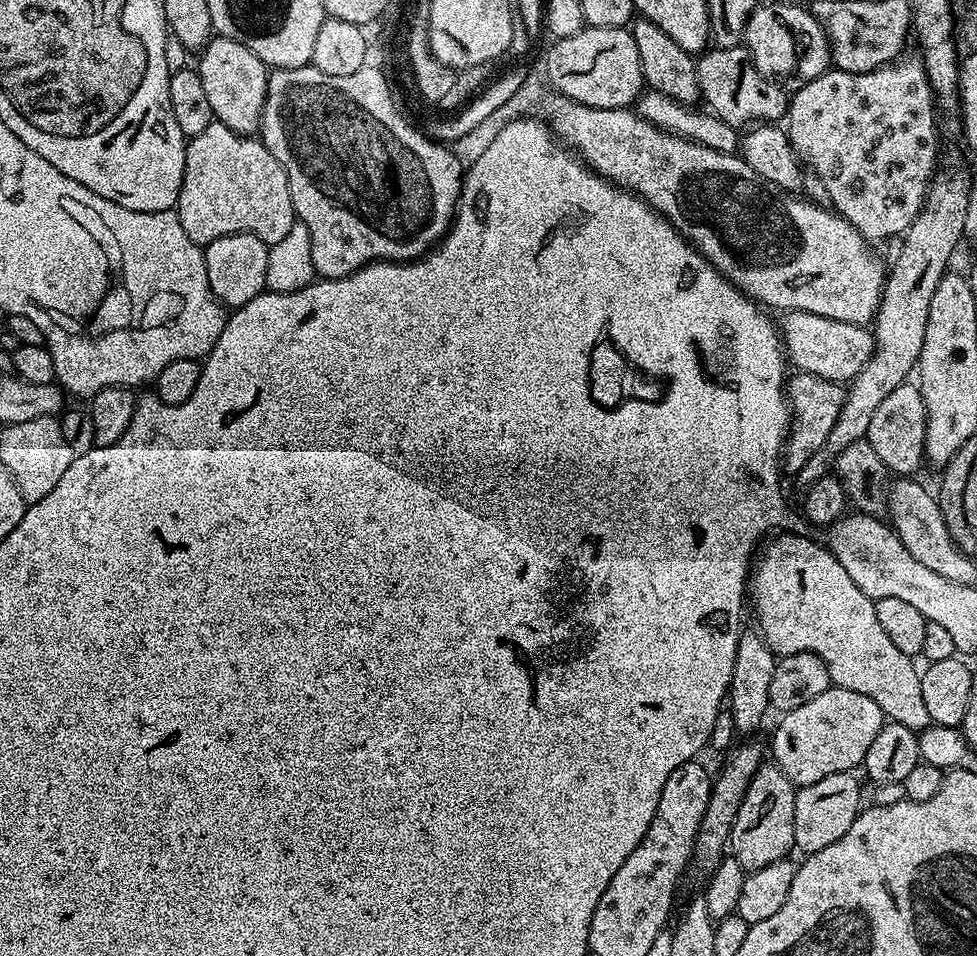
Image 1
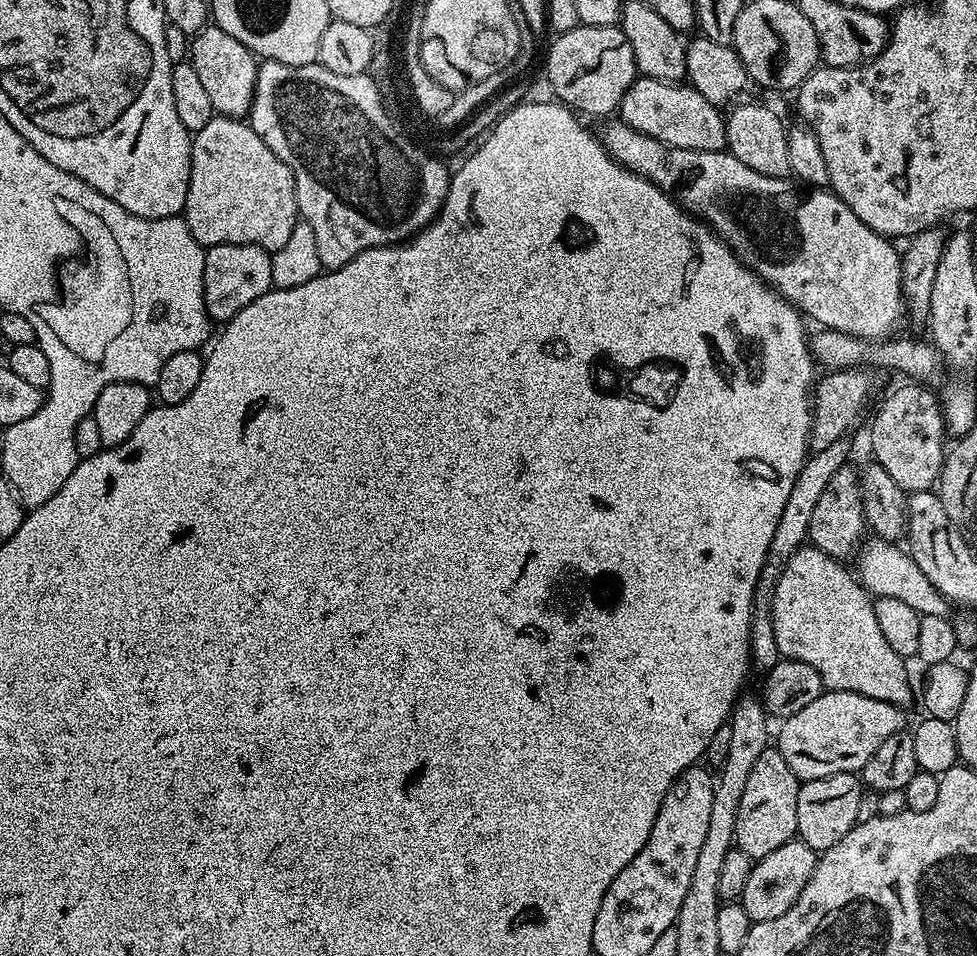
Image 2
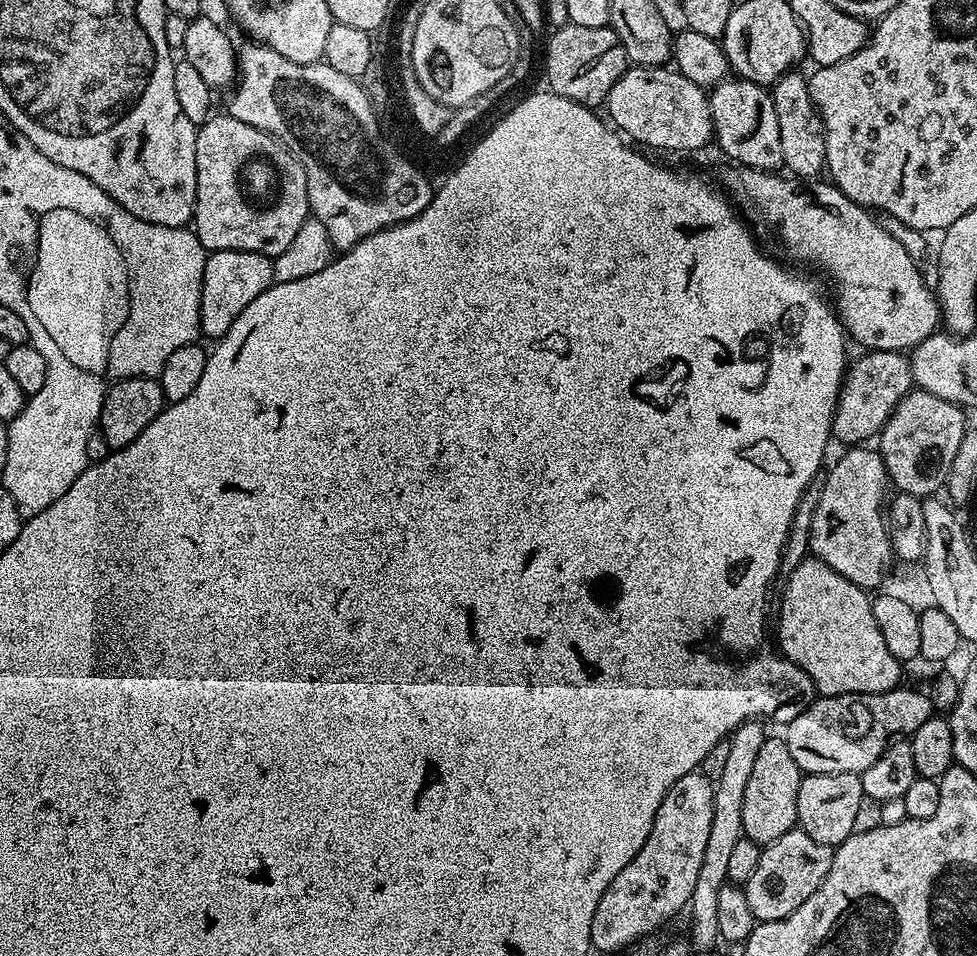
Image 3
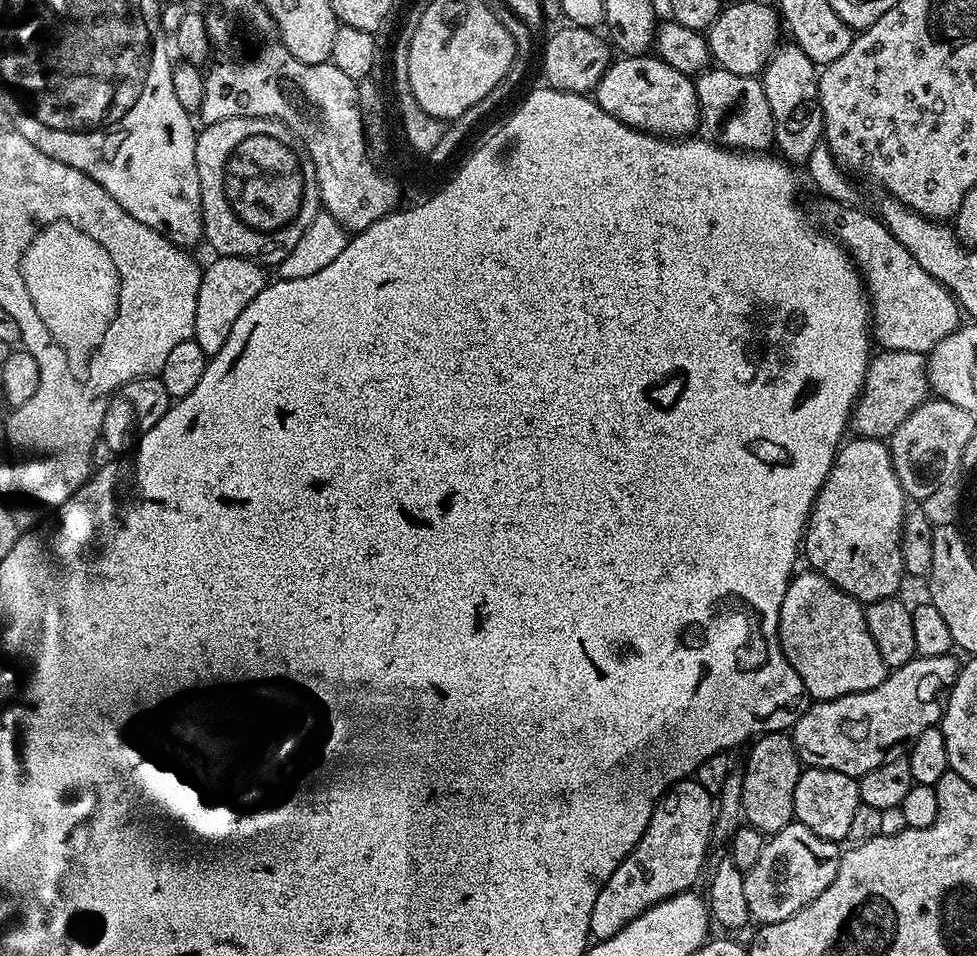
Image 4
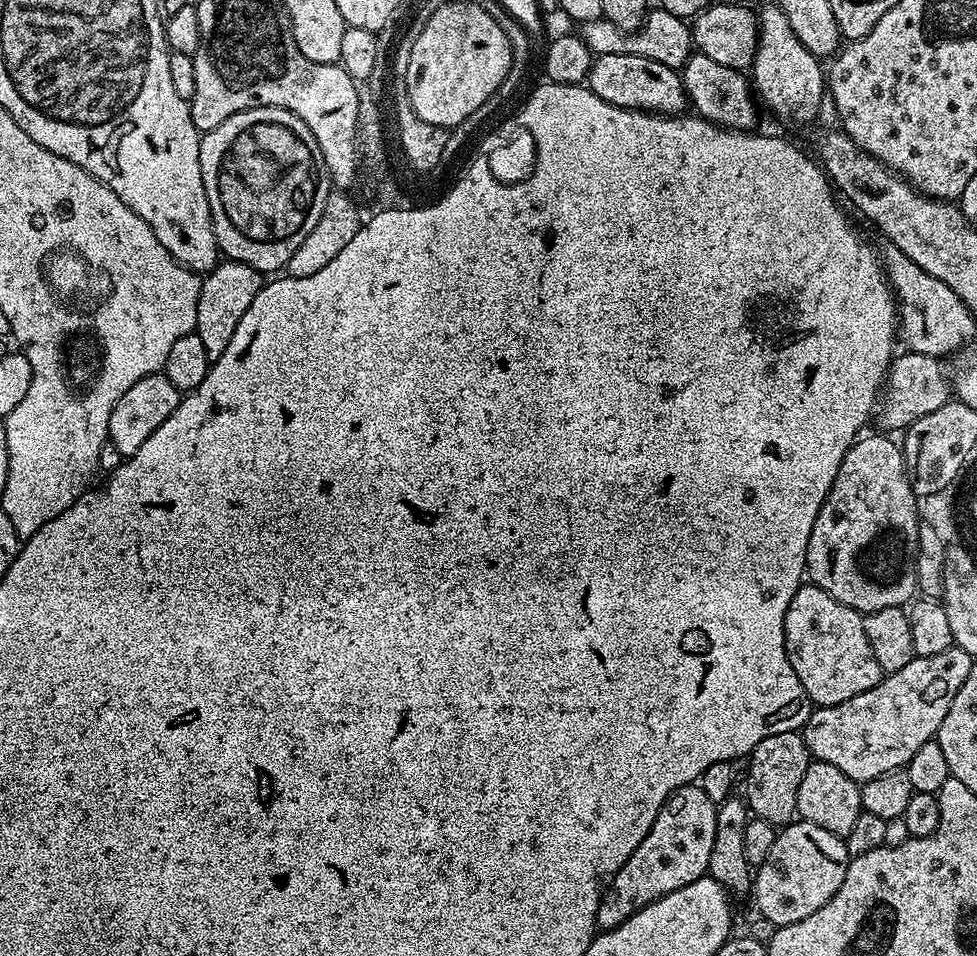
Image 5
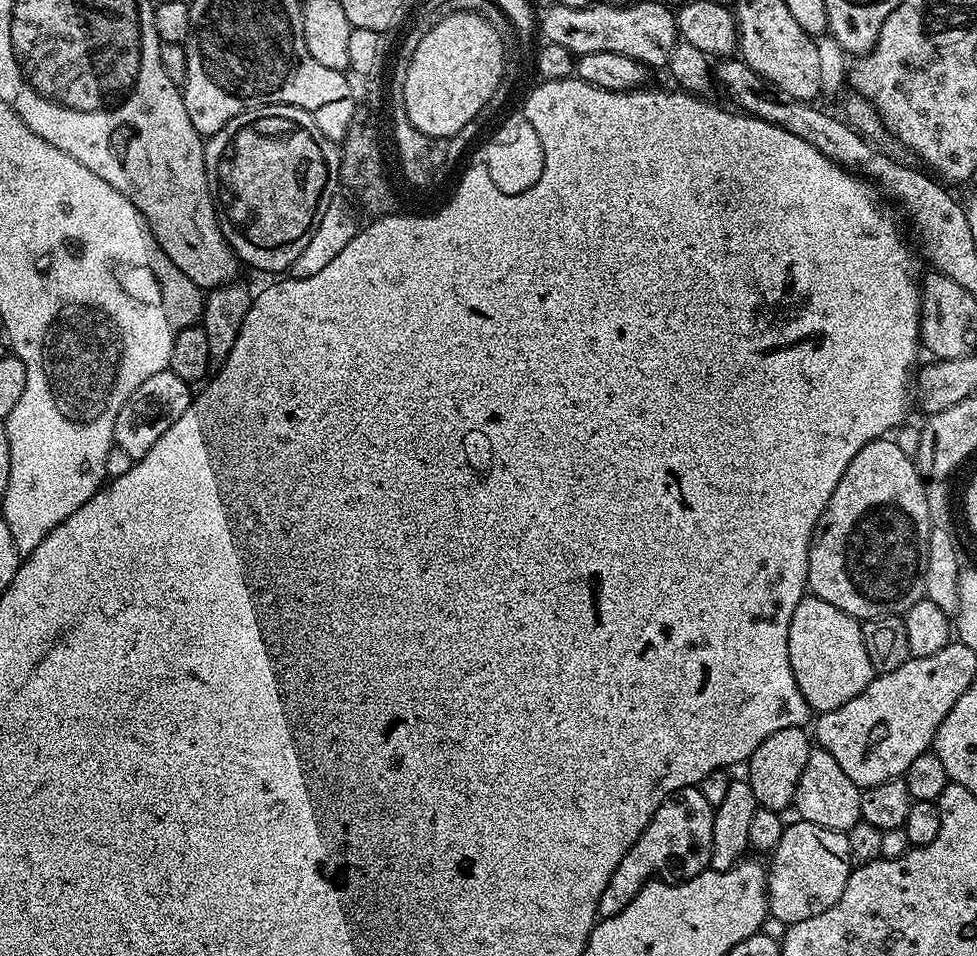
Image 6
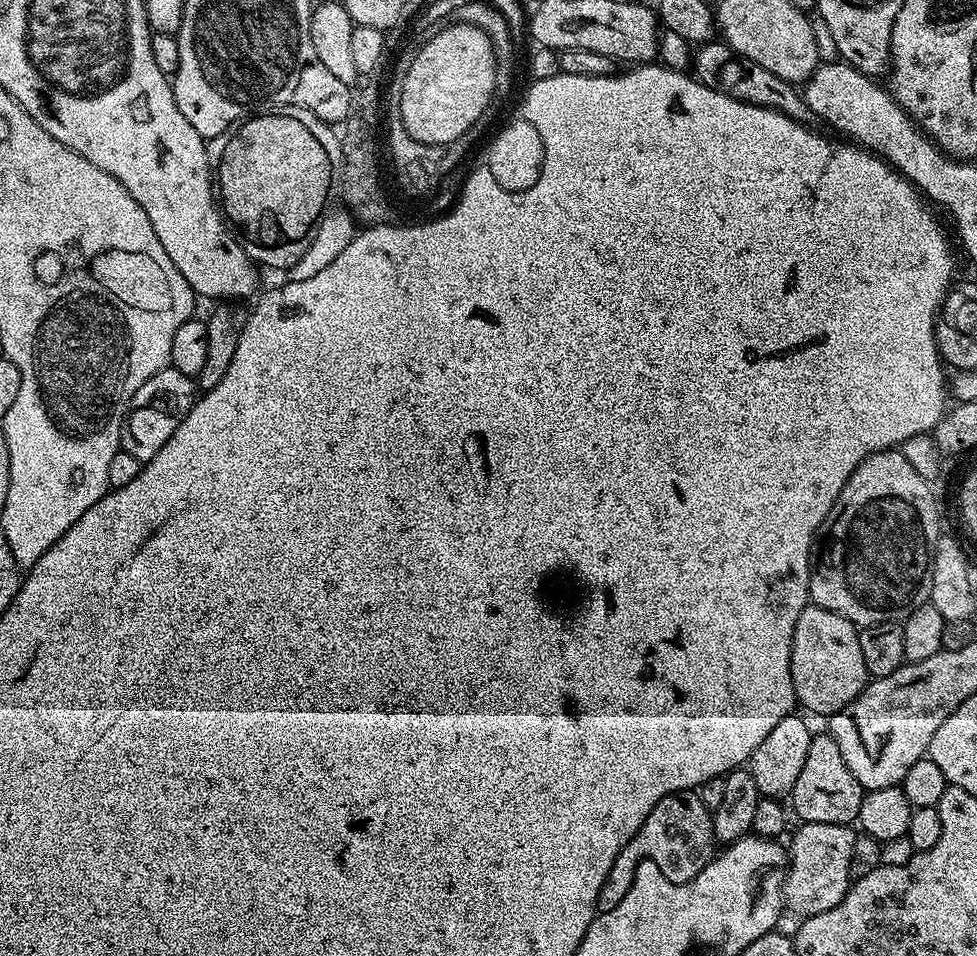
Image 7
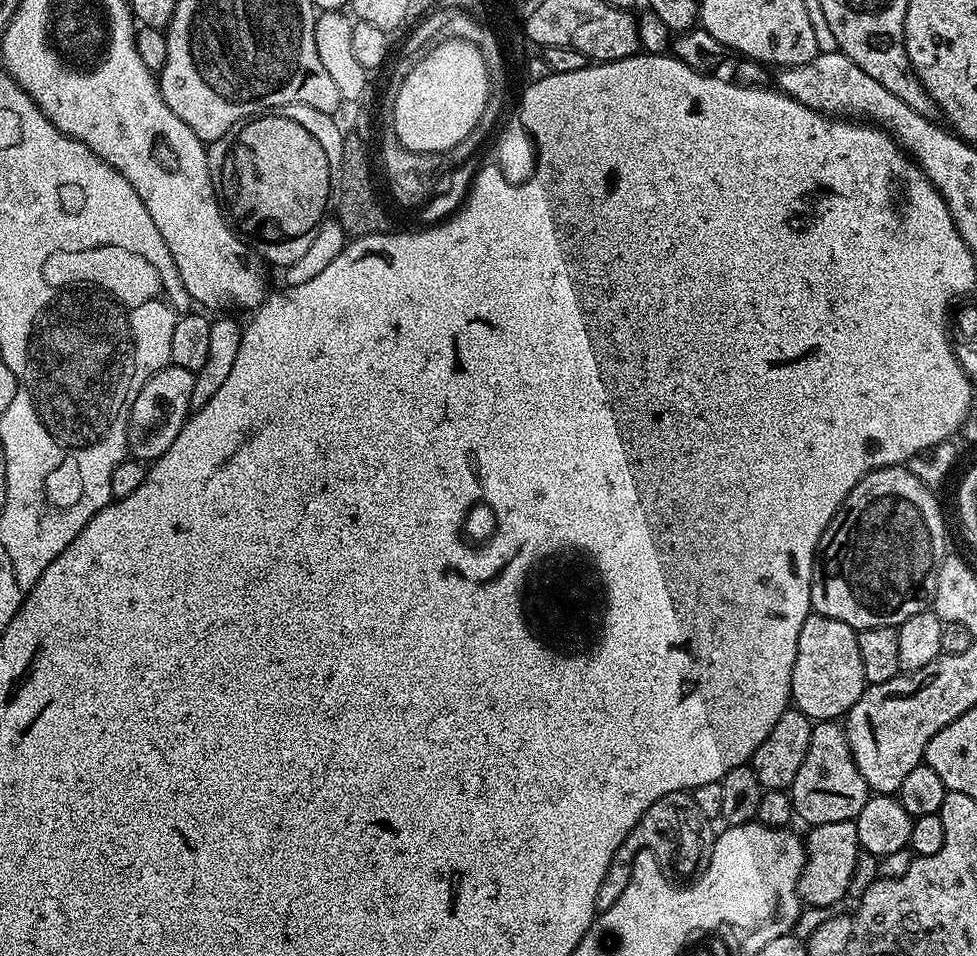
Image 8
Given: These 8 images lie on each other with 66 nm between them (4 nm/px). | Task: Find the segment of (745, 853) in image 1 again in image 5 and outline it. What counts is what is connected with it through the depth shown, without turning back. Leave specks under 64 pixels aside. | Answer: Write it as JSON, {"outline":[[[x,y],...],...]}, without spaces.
{"outline":[[[799,731],[762,738],[762,742],[754,746],[751,756],[747,757],[748,773],[742,776],[742,799],[749,813],[757,820],[777,826],[789,823],[797,815],[798,786],[802,786],[809,763],[808,747]]]}

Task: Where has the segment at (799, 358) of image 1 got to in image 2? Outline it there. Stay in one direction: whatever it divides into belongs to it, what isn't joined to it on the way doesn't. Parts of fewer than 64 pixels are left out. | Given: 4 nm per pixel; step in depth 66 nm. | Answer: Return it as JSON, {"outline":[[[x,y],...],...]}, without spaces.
{"outline":[[[820,330],[817,333],[817,336],[815,333],[810,340],[812,355],[823,367],[825,364],[825,369],[828,370],[863,368],[868,365],[881,366],[880,364],[885,364],[886,367],[902,372],[906,375],[904,377],[916,382],[932,382],[928,380],[934,379],[940,372],[942,353],[927,339],[925,341],[893,339],[891,342],[869,343],[869,341],[857,336],[831,330]]]}

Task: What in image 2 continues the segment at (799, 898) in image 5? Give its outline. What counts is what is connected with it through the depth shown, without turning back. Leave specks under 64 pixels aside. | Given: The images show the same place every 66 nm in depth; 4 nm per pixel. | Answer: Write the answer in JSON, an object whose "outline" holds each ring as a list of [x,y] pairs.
{"outline":[[[799,838],[778,846],[774,854],[766,854],[753,863],[746,890],[742,890],[738,902],[744,907],[746,914],[750,914],[753,922],[770,922],[770,918],[782,918],[782,914],[786,914],[786,910],[794,906],[798,894],[802,894],[806,882],[814,874],[817,859],[816,851]]]}

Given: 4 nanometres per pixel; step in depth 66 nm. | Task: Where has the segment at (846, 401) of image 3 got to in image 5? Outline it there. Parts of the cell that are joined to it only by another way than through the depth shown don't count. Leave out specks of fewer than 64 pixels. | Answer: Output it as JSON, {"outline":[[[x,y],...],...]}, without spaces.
{"outline":[[[907,350],[901,353],[901,356],[899,353],[888,367],[882,399],[874,416],[874,424],[880,427],[877,429],[888,434],[906,430],[911,424],[918,422],[918,418],[926,418],[926,414],[934,414],[938,406],[948,403],[954,392],[953,381],[944,373],[945,361],[941,357]]]}

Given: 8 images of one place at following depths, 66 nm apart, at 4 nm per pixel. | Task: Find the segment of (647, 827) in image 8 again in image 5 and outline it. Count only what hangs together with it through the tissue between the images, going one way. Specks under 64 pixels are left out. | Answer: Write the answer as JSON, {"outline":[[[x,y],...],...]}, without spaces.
{"outline":[[[695,783],[682,785],[665,798],[664,804],[658,810],[654,822],[646,834],[646,838],[642,838],[638,850],[634,850],[634,854],[630,854],[626,863],[608,881],[598,906],[597,929],[617,928],[619,924],[626,922],[626,918],[630,918],[635,912],[645,908],[647,904],[661,900],[662,897],[668,896],[682,886],[690,886],[690,882],[699,880],[707,873],[710,850],[714,847],[717,807],[718,805],[714,802],[710,802],[710,798],[706,798],[706,794],[702,794],[702,790]]]}

